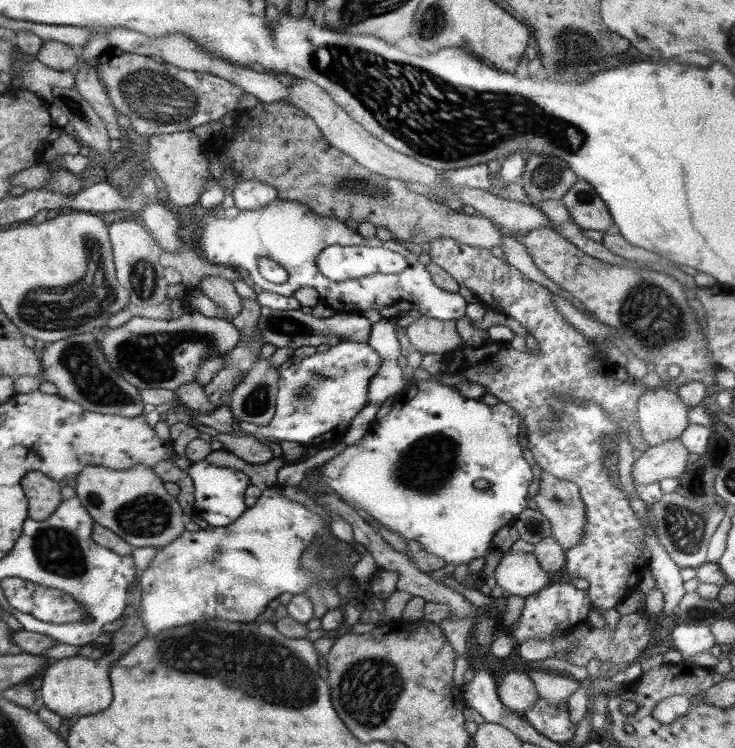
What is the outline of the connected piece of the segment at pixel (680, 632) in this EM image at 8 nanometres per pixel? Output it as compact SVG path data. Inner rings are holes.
M676 626L672 632L673 649L681 652L682 661L692 663L694 655L709 651L715 644L714 636L708 626Z

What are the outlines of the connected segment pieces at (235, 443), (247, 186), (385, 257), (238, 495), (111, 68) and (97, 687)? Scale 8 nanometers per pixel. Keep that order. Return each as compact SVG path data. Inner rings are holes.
M219 433L213 436L223 444L223 450L250 464L264 464L272 460L272 448L252 436Z
M252 180L238 181L232 194L234 206L242 210L258 210L278 199L278 189L268 183Z
M334 244L318 254L316 265L325 277L344 282L376 272L398 274L407 267L407 260L402 254L383 247Z
M205 460L194 462L185 471L193 480L194 510L198 516L208 522L210 527L228 526L247 509L244 496L251 482L246 473L230 467L208 464Z
M108 46L94 66L118 115L128 116L134 133L148 137L193 131L209 122L219 122L226 114L237 110L240 98L246 94L240 85L232 84L214 73L158 63L150 56L124 52L117 47Z
M107 652L102 658L88 659L83 656L73 656L52 661L52 664L43 671L42 697L48 710L60 716L86 716L102 712L112 702L112 688L110 688L109 668L122 654Z

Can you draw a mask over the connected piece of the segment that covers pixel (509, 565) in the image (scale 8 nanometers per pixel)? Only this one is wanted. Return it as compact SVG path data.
M509 549L502 558L493 576L507 594L526 598L550 586L548 573L538 565L532 552Z

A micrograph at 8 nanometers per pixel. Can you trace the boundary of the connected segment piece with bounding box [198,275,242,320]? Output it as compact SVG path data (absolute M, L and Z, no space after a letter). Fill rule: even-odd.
M204 276L198 289L206 294L212 302L216 302L220 308L226 310L227 318L231 320L240 314L242 308L242 297L236 292L232 281L226 278L215 276Z

